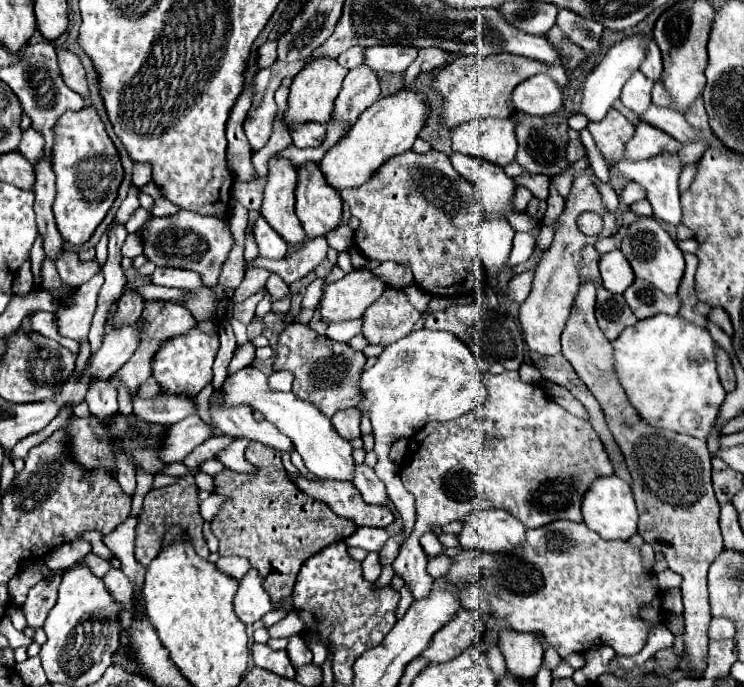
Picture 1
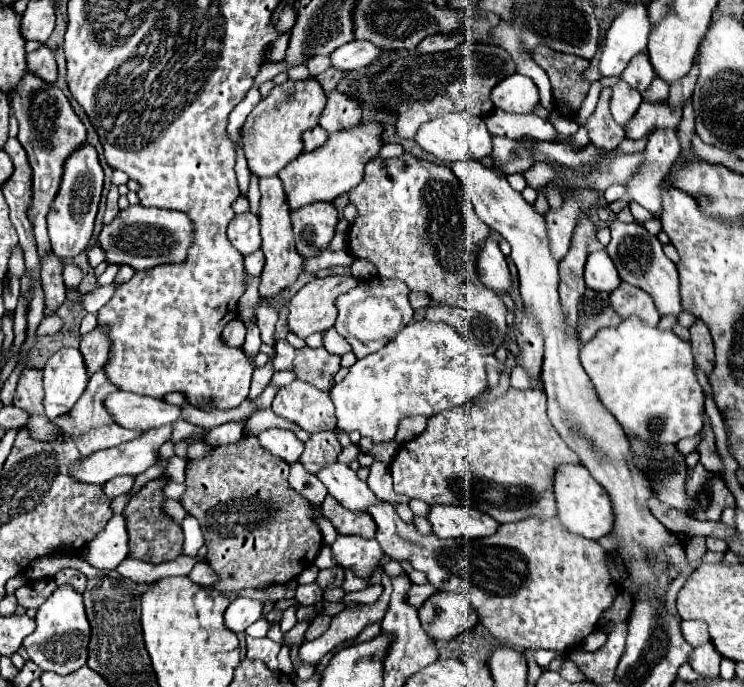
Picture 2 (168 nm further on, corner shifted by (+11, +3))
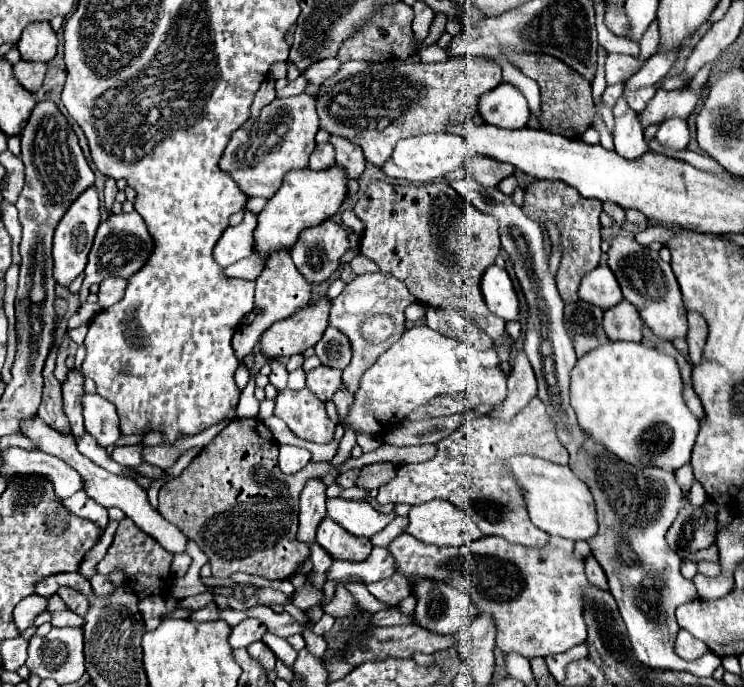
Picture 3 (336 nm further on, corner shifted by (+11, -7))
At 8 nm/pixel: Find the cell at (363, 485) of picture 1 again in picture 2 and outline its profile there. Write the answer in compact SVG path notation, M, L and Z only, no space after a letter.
M377 500L367 510L377 524L377 542L383 552L393 556L395 560L409 560L415 570L427 574L429 582L437 590L459 592L465 594L473 608L479 614L483 626L505 646L517 650L557 650L569 652L577 648L591 632L599 626L603 612L611 608L615 602L619 588L613 582L607 566L607 550L597 542L583 538L579 534L571 534L563 528L557 516L553 518L525 518L513 524L501 524L499 530L489 538L437 538L419 536L415 526L405 524L397 512L393 502Z

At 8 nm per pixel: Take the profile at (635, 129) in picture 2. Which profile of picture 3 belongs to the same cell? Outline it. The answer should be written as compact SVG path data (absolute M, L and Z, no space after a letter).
M689 86L679 90L657 88L657 94L651 98L647 110L639 116L639 120L647 128L649 124L661 124L673 116L687 118L701 96L703 96L703 90L693 90Z

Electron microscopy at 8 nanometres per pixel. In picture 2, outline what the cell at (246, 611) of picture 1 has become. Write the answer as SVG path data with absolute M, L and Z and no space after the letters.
M235 598L229 608L225 610L225 624L229 630L241 634L247 626L251 626L255 620L261 618L263 604L249 598Z

